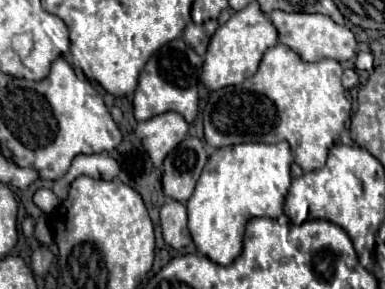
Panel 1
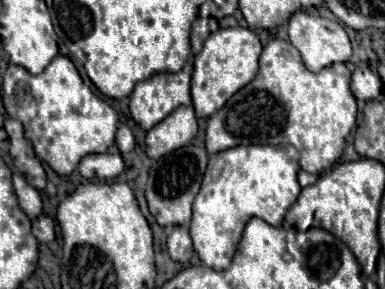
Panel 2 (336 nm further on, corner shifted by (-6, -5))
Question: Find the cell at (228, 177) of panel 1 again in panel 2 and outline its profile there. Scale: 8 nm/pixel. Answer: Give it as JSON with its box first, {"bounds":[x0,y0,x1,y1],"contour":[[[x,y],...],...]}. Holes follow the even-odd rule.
{"bounds":[189,144,301,272],"contour":[[[249,144],[227,148],[227,152],[217,152],[211,156],[201,182],[201,192],[193,202],[193,220],[189,228],[201,262],[217,272],[227,270],[241,240],[243,228],[253,216],[269,220],[271,226],[281,226],[289,206],[301,194],[297,172],[299,152],[291,144]]]}

